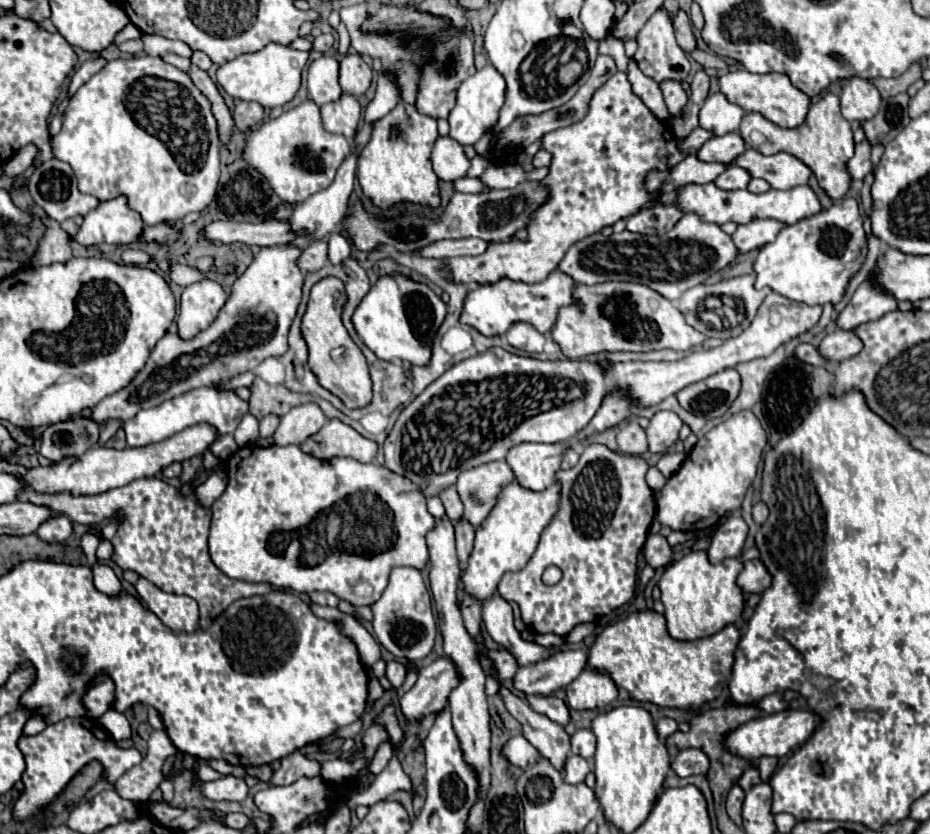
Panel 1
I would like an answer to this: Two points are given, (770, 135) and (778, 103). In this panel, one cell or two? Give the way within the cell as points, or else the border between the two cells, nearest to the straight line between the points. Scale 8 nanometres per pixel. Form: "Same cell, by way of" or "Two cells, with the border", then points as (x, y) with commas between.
Two cells, with the border (748, 112), (757, 112), (764, 116), (766, 120), (770, 120), (775, 125), (780, 126), (780, 128), (792, 129), (798, 128), (801, 125)

